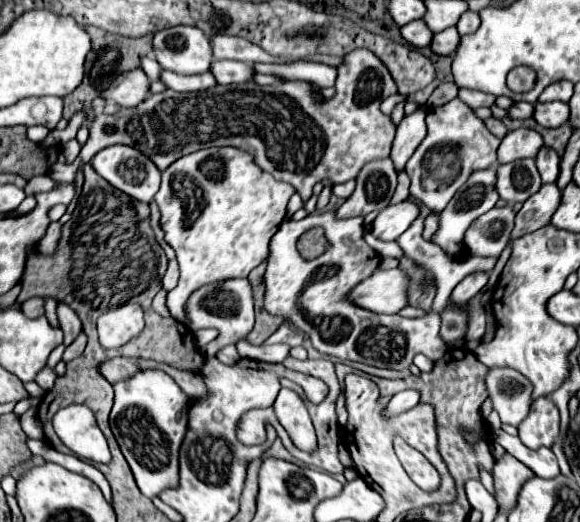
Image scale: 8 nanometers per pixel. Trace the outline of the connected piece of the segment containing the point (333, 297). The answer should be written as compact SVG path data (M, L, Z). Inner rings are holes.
M315 212L303 220L283 220L271 238L271 258L265 272L265 310L291 320L297 330L309 334L317 352L343 362L353 360L377 368L407 370L413 364L413 356L419 352L431 360L439 360L447 352L447 344L439 338L441 318L435 312L423 318L385 316L371 314L349 302L349 290L369 278L379 264L381 256L363 240L363 218L359 216L337 220L335 212ZM311 228L323 228L331 246L319 258L303 260L297 252L297 238Z

